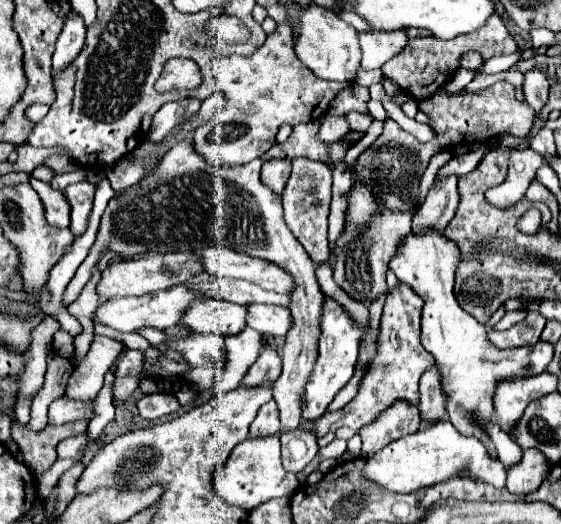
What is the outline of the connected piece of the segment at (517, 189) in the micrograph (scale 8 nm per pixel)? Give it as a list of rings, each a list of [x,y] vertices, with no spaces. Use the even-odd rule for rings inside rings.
[[[532,149],[526,151],[516,151],[510,157],[510,169],[508,177],[502,185],[488,189],[486,201],[494,207],[512,207],[514,201],[522,199],[530,181],[536,177],[538,167],[544,165],[544,157],[534,153]]]

